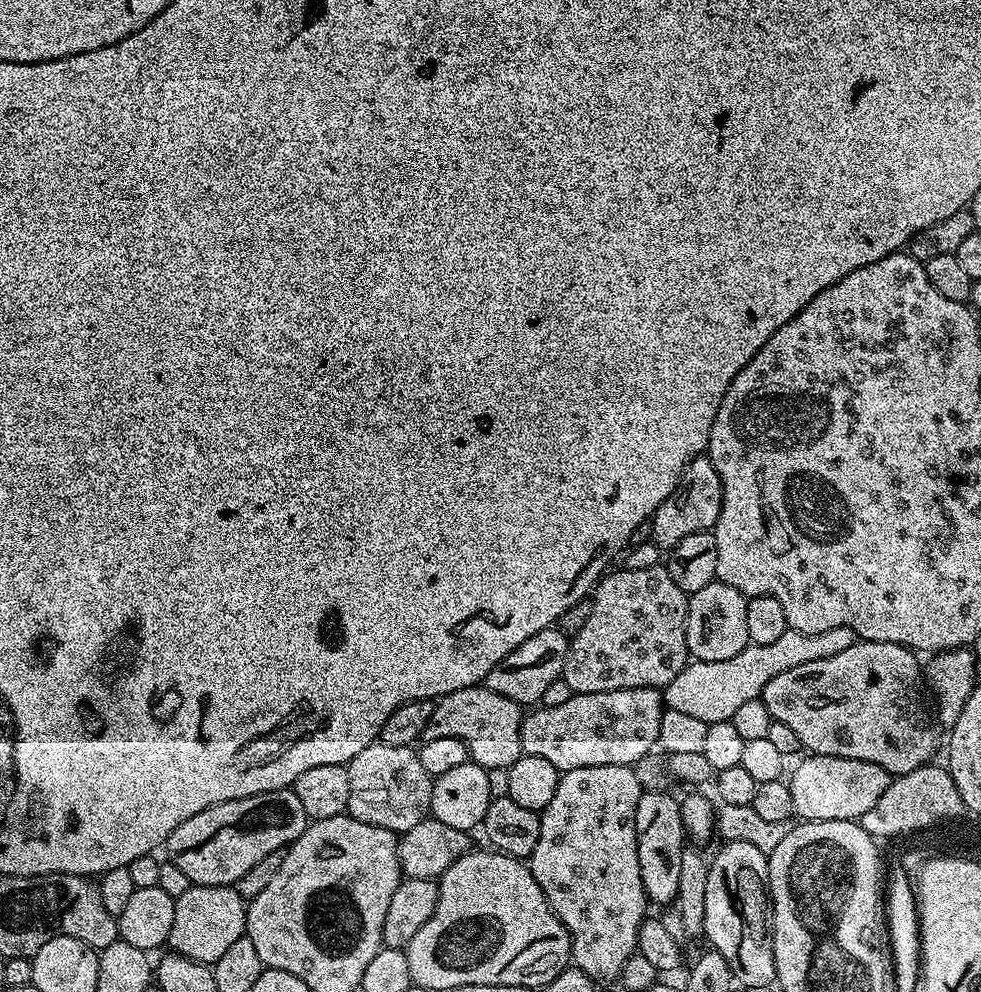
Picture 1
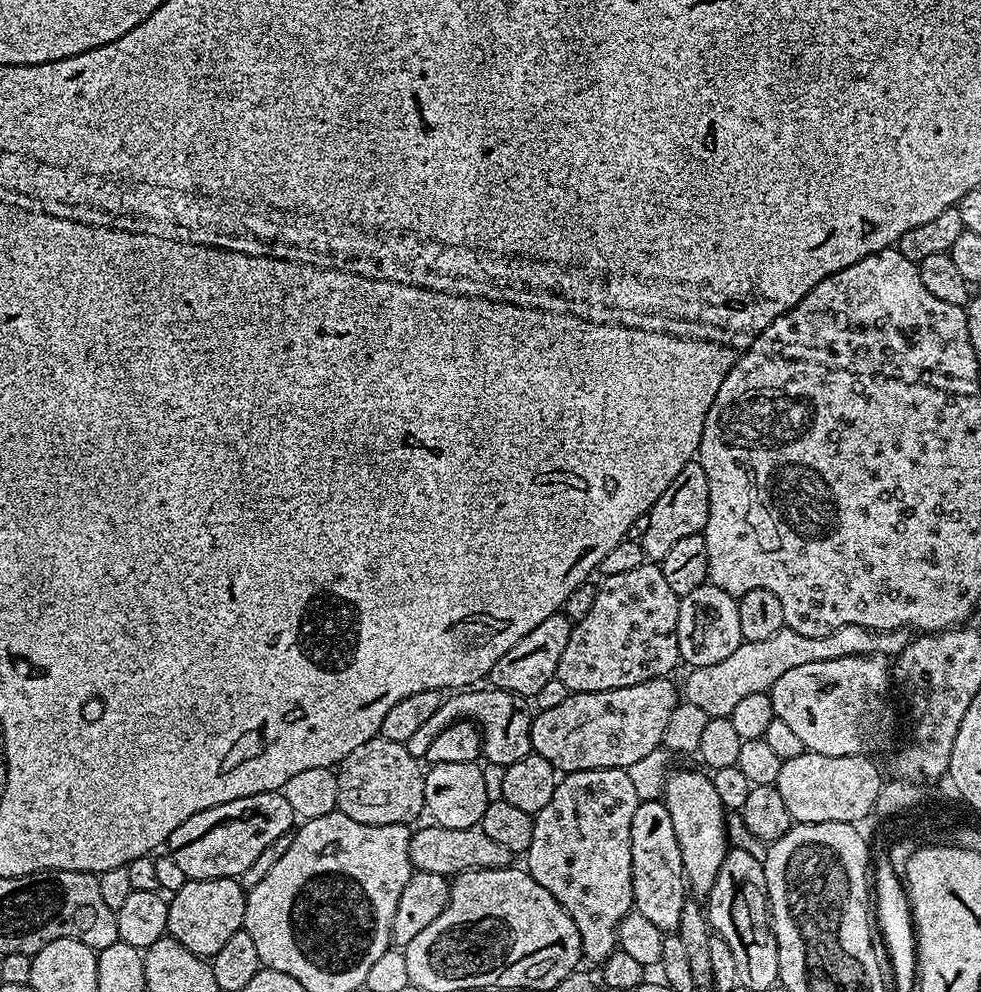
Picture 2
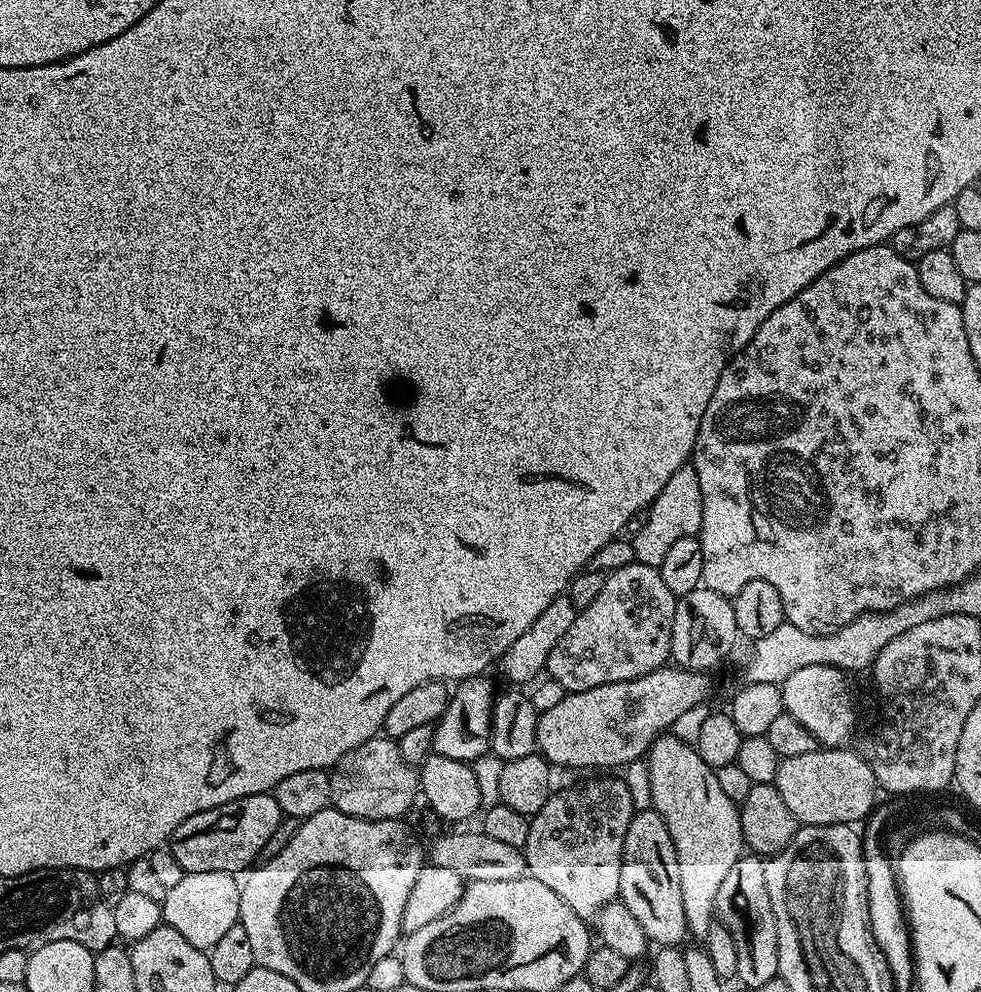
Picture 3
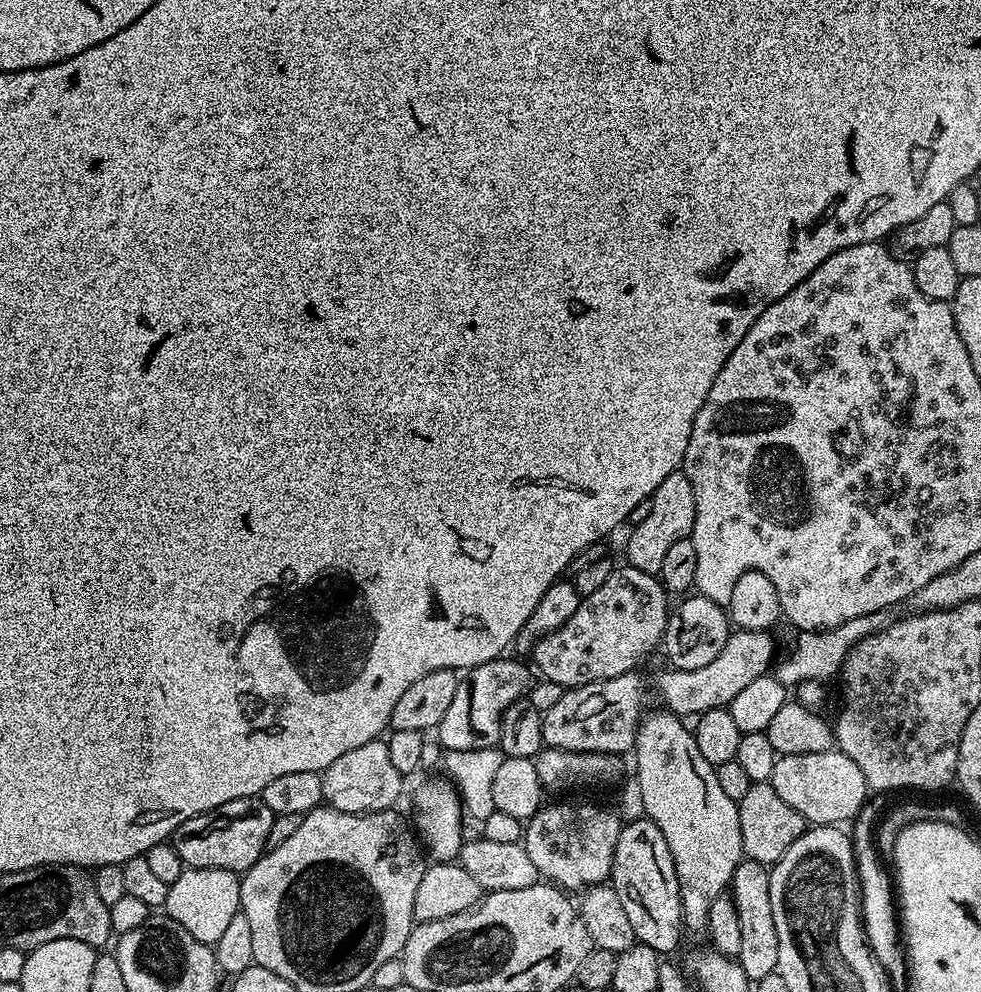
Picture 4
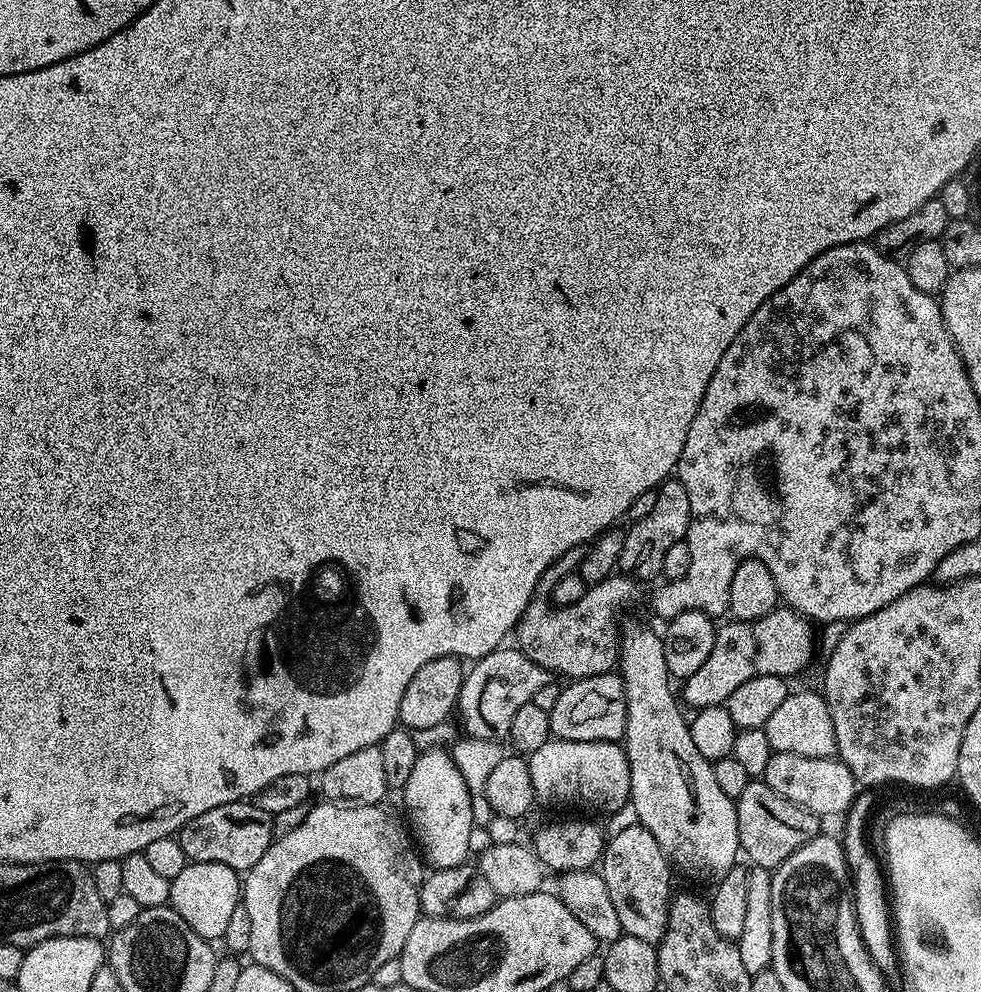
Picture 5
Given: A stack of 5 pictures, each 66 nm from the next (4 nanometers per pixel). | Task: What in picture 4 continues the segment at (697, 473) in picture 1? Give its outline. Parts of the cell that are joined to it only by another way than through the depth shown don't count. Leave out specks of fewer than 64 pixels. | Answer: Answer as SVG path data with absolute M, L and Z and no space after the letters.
M683 470L674 474L666 474L666 479L651 496L652 507L647 519L631 529L628 536L628 560L633 568L643 572L659 573L662 561L670 551L674 542L691 537L694 526L694 486L690 486L690 478L686 478Z

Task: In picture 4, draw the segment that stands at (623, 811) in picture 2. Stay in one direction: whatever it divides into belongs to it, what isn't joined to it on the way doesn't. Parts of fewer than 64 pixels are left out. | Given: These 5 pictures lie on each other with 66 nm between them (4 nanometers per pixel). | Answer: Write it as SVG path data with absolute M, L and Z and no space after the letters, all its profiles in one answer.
M550 804L541 807L527 821L522 841L526 854L530 854L541 877L564 890L583 890L593 884L605 883L612 874L614 846L618 846L618 834L622 827L621 813L616 810L611 812L600 804Z

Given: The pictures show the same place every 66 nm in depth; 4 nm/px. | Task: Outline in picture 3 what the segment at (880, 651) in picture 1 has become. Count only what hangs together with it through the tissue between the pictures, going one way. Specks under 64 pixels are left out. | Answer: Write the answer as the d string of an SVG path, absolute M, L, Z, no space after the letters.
M805 666L803 670L794 670L790 678L786 678L780 685L782 702L785 712L789 712L815 738L817 745L826 748L838 748L849 743L852 731L856 728L856 704L852 701L852 684L849 673L843 668L834 666Z

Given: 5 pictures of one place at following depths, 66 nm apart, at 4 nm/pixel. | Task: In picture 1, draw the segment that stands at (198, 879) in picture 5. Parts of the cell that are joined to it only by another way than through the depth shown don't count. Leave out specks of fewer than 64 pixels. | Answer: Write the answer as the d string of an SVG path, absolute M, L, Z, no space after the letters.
M194 884L186 894L176 897L174 926L170 926L168 944L175 955L211 966L245 932L246 901L237 894L235 887Z

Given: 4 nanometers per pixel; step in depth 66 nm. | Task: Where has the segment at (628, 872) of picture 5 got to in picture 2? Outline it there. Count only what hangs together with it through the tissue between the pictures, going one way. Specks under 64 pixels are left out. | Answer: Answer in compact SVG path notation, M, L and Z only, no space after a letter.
M663 799L641 801L638 810L634 810L634 822L630 822L630 858L632 859L632 902L635 911L640 912L642 918L648 919L649 922L654 922L654 926L658 926L661 932L665 934L679 929L682 910L684 909L684 902L686 899L686 881L684 878L684 867L682 866L682 850L678 850L678 838L674 838L673 819L670 818L670 812Z

